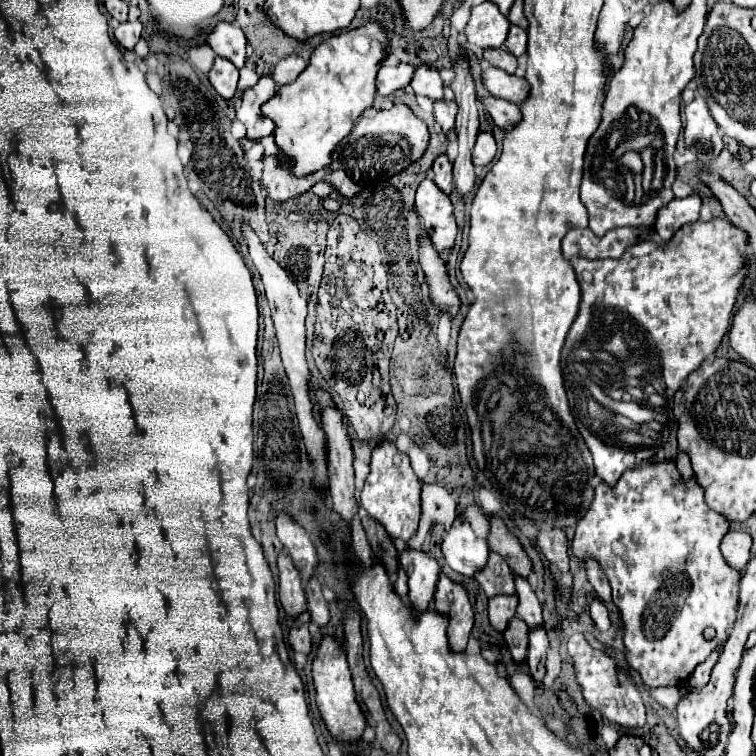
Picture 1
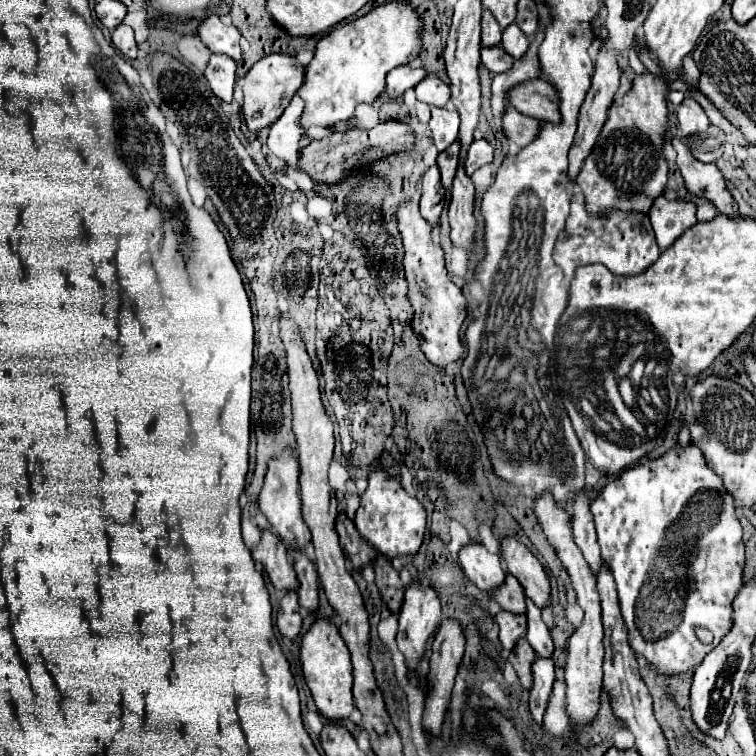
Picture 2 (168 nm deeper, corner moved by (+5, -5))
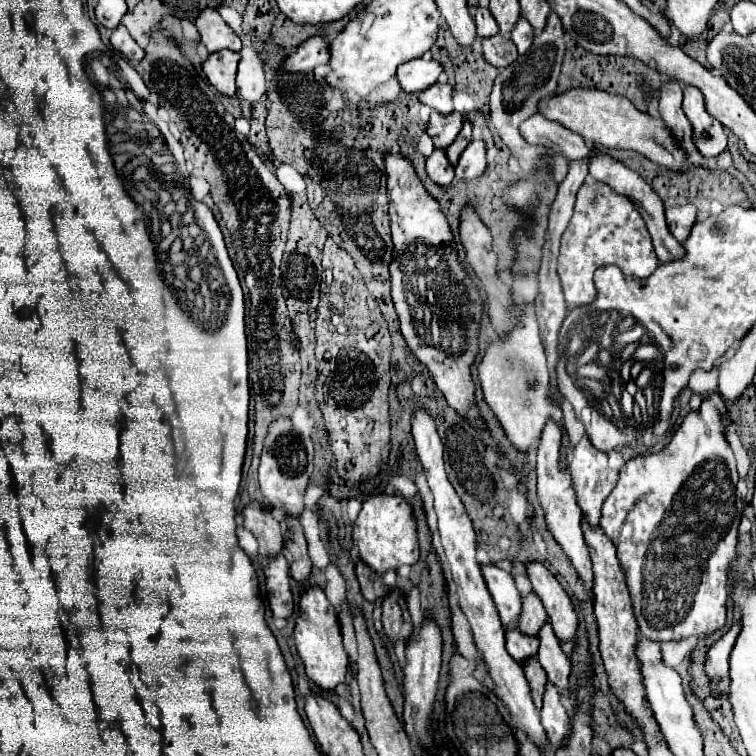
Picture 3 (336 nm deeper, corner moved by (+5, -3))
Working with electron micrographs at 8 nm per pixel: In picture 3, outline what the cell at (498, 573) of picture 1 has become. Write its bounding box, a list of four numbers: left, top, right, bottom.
[518,593,546,635]

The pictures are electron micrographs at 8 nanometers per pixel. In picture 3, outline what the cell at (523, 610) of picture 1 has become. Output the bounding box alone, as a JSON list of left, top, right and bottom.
[538,623,570,695]

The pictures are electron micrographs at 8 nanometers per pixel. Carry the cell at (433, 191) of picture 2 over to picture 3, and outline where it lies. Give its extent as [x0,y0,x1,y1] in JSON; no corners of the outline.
[426,149,454,187]

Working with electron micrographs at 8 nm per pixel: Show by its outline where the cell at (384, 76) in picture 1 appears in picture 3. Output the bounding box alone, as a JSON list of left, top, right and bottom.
[398,59,442,93]

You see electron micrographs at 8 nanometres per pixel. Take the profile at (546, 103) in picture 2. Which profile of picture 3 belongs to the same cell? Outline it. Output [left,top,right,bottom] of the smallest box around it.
[538,87,686,171]

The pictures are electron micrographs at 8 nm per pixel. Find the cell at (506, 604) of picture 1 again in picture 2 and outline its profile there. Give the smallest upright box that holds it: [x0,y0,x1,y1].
[496,611,526,651]

